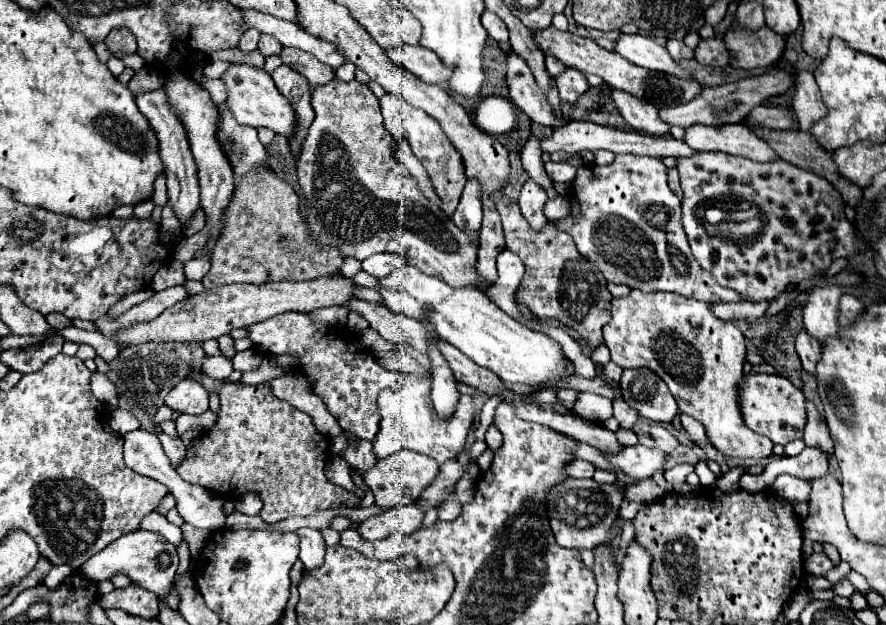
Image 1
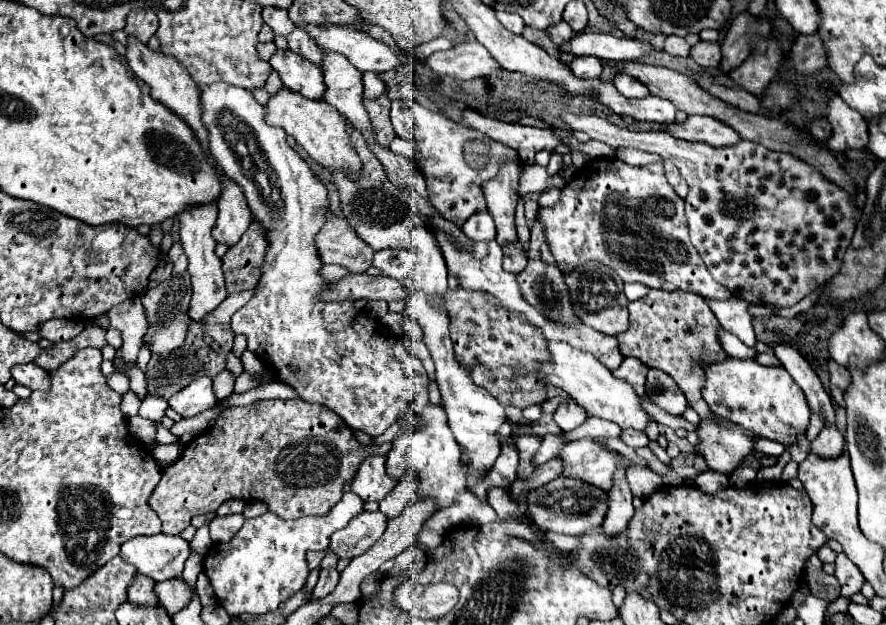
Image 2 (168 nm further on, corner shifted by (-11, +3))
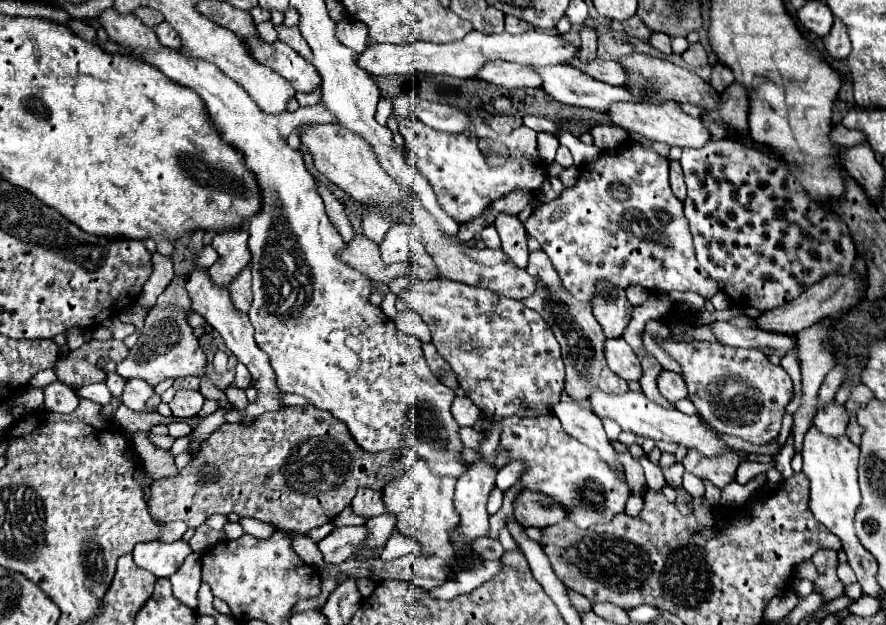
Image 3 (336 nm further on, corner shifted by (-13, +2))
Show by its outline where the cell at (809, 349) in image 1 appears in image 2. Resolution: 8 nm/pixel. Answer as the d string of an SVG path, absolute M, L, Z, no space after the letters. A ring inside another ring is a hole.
M828 360L826 368L828 368L828 374L830 374L830 396L832 396L840 406L844 406L842 392L844 392L844 388L850 384L850 372L848 372L844 366L840 366L838 362L834 362L834 360Z

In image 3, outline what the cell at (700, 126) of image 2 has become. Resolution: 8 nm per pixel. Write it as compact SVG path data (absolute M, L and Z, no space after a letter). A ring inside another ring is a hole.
M668 101L668 103L612 103L612 111L608 111L608 117L612 125L618 125L628 133L640 133L646 139L662 141L668 145L702 147L706 141L710 141L710 133L702 125L702 121L686 115L680 109L680 105L674 101Z

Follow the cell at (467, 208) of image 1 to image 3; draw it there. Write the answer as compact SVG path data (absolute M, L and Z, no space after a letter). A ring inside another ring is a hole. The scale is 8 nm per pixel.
M488 225L488 227L484 227L484 231L480 233L480 241L482 241L486 247L492 247L492 249L500 247L500 237L498 237L498 231L496 231L496 227L494 227L494 225Z

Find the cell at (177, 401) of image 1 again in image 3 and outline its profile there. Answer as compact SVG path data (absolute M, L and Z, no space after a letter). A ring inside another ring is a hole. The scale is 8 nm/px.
M180 389L176 391L176 397L170 401L170 409L174 417L186 419L186 417L194 417L202 405L204 405L204 395L200 391L194 389Z

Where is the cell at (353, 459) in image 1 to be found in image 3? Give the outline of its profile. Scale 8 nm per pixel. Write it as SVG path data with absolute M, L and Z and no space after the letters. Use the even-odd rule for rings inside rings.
M360 487L356 497L352 499L352 511L356 515L362 515L364 519L376 517L384 513L384 503L382 503L382 493L376 493L368 487Z

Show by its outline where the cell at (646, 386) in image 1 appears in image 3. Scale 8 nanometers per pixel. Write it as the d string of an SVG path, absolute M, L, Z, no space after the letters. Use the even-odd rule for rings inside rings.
M662 371L658 375L658 389L660 389L662 397L666 397L670 403L676 403L678 399L688 397L684 379L674 371Z

